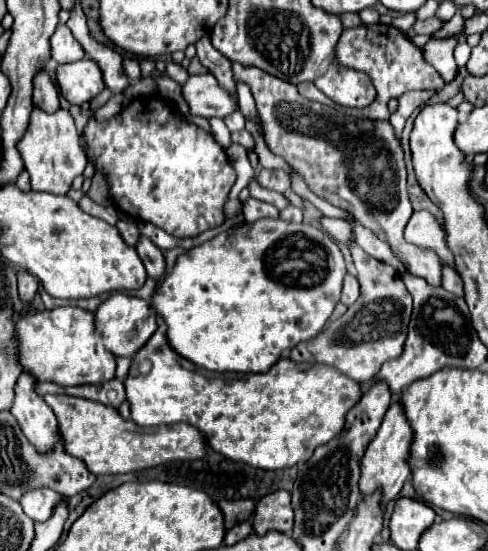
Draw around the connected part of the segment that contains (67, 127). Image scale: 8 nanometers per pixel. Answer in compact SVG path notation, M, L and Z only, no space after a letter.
M35 108L25 136L17 142L17 150L25 162L25 170L31 176L31 190L37 192L65 194L71 188L73 180L81 176L87 166L85 152L79 144L79 134L67 110L57 110L55 114L47 114Z

